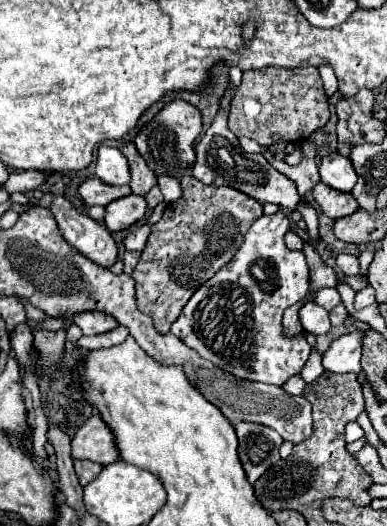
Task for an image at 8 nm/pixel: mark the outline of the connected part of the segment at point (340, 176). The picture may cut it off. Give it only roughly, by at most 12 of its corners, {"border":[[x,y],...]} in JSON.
{"border":[[340,153],[320,159],[320,181],[352,191],[358,177]]}

